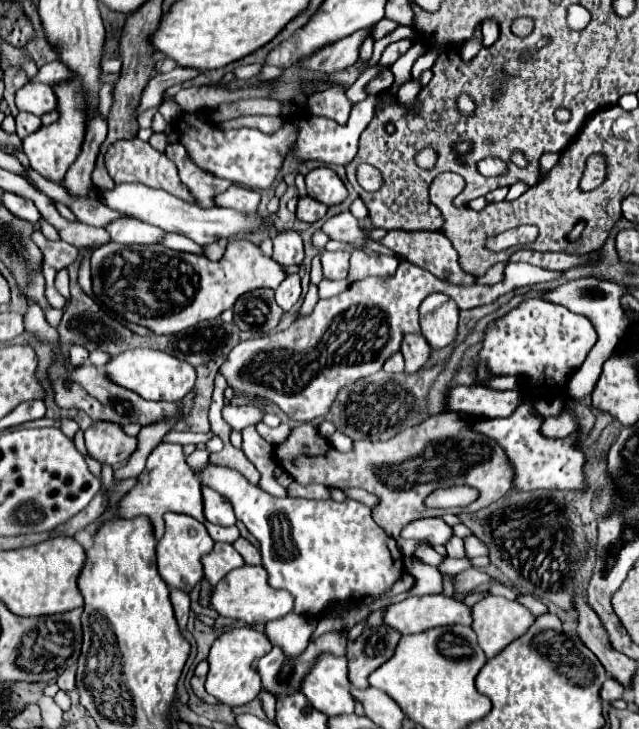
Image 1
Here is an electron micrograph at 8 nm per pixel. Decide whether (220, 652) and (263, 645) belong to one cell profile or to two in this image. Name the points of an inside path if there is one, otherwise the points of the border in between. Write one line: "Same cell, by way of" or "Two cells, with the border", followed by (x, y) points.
Same cell, by way of (229, 657)

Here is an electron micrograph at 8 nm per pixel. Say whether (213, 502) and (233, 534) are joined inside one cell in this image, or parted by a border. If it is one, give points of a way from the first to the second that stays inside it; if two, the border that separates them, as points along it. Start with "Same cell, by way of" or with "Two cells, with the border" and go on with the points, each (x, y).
Two cells, with the border (206, 520), (209, 521), (209, 523), (214, 523), (215, 525), (223, 527), (230, 527), (236, 525)

